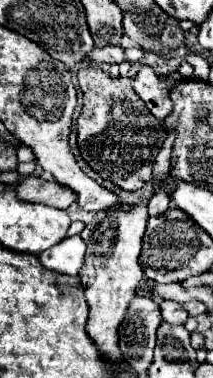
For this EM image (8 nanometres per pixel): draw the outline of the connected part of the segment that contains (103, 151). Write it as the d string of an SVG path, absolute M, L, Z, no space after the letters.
M85 66L79 70L83 90L83 110L77 118L77 142L85 162L105 180L121 190L141 190L151 182L151 166L167 138L161 126L131 88L131 78L111 78L101 68Z

